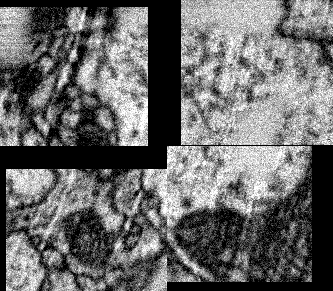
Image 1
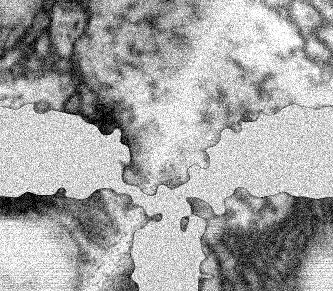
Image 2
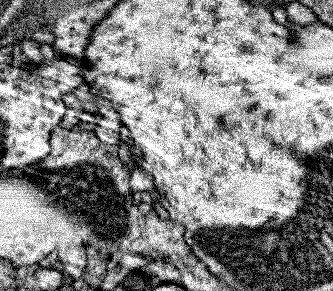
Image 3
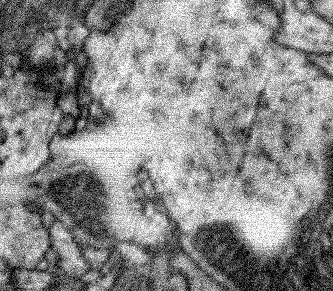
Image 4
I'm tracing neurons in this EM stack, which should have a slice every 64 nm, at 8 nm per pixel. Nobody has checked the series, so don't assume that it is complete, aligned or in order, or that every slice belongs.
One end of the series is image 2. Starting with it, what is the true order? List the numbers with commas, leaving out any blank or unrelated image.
2, 3, 4, 1

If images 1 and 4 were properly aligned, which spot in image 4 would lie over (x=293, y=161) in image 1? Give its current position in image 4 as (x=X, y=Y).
(x=325, y=178)

